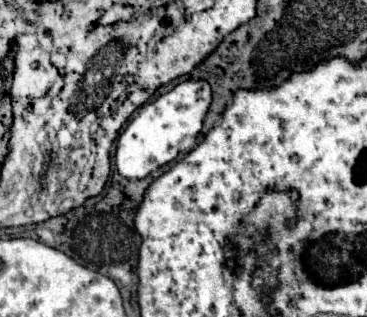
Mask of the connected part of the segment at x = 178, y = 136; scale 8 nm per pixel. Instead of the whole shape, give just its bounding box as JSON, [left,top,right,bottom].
[116,80,212,180]

